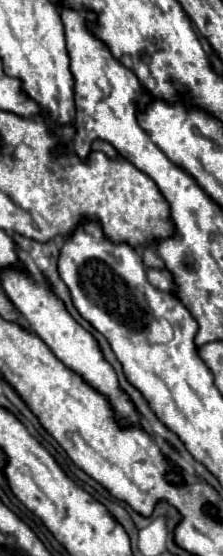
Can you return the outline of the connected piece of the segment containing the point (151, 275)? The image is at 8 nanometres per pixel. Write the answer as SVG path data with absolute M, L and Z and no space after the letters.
M147 267L147 279L159 291L169 291L169 289L173 291L173 277L169 271L157 271L157 269Z

